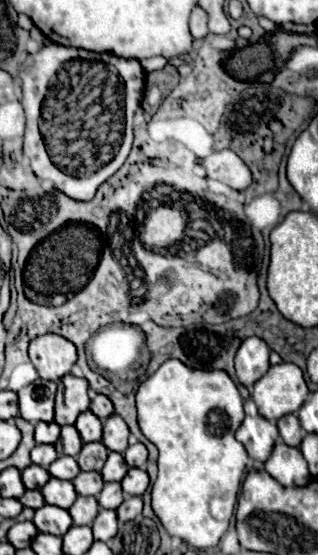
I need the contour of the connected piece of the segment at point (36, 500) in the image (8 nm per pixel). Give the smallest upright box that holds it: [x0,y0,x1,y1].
[20,491,44,509]

